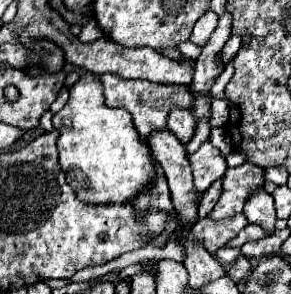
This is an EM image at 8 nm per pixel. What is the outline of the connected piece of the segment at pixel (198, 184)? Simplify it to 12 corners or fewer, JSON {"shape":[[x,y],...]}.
{"shape":[[203,142],[189,156],[193,182],[205,192],[227,170],[225,158]]}

